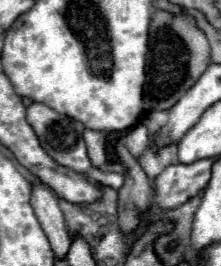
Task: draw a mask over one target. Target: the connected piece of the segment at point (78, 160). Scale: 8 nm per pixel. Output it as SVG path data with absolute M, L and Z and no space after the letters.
M34 102L34 104L28 106L28 114L26 114L26 116L28 116L28 122L30 122L30 126L34 128L38 140L40 140L40 146L46 150L46 154L48 154L54 162L58 162L60 166L66 166L66 168L70 168L70 170L74 170L74 172L78 172L78 174L84 174L84 176L88 176L90 180L98 182L98 184L110 186L110 188L114 188L114 190L118 190L118 188L122 186L122 182L124 182L124 176L122 176L122 174L102 172L100 168L92 166L92 162L90 162L90 158L88 158L88 152L86 152L84 138L82 138L82 132L84 132L84 124L82 124L82 122L76 122L76 120L64 116L64 114L58 114L56 110L48 108L46 104L38 104L38 102Z

